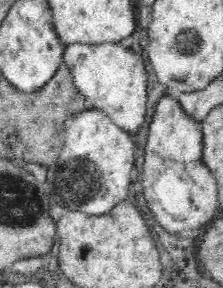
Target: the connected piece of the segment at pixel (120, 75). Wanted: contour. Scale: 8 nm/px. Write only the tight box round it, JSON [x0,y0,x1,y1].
[63,43,147,133]

